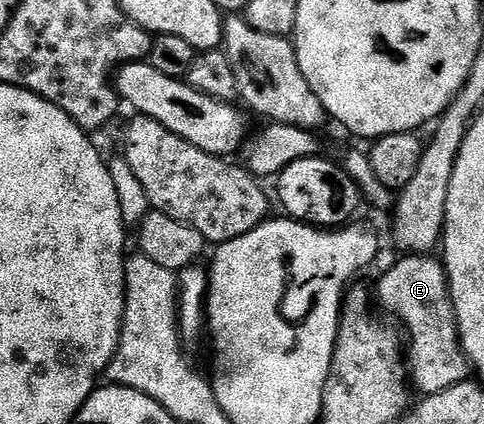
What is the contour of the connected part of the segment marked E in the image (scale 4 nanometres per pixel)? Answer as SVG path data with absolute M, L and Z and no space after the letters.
M402 255L399 258L379 279L376 297L382 300L383 307L404 330L413 388L417 392L419 389L422 395L439 393L459 385L468 377L468 362L458 338L458 324L450 299L450 285L446 281L446 267L434 255Z

